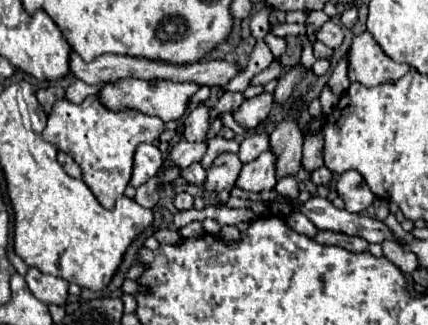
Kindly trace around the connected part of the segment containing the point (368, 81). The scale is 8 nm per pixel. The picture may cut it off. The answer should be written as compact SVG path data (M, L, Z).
M364 31L352 39L348 51L348 79L362 83L364 87L376 87L380 83L394 83L402 79L410 67L406 63L392 61L374 37Z

